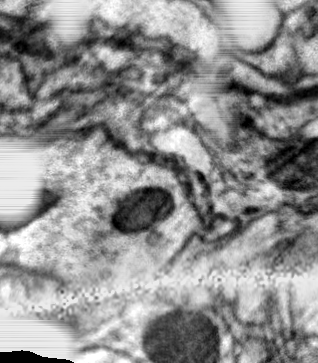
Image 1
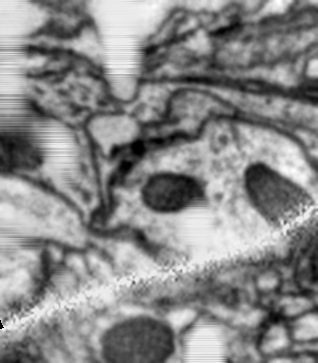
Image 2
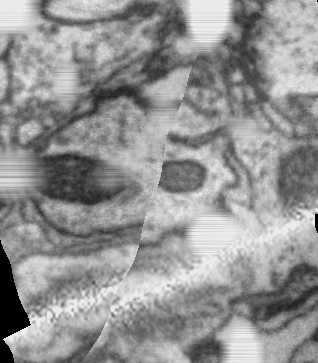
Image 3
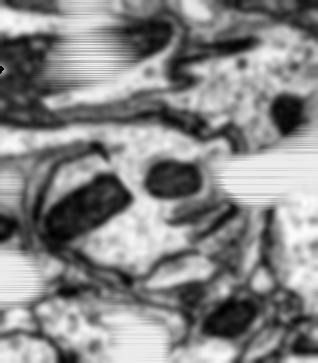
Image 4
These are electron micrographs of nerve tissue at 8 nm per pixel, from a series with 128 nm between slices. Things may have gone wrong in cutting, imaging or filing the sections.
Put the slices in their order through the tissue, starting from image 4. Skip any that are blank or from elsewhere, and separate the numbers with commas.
4, 3, 2, 1

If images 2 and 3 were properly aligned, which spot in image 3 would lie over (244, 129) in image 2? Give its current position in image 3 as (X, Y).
(124, 225)

